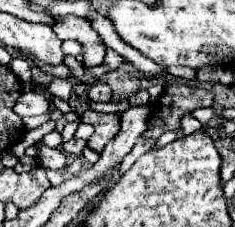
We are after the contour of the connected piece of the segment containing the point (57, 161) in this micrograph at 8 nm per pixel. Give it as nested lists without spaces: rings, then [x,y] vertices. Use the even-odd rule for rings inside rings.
[[[40,143],[40,149],[38,149],[38,157],[42,161],[42,167],[52,169],[52,171],[62,171],[68,163],[68,157],[60,149],[50,149],[42,143]]]

